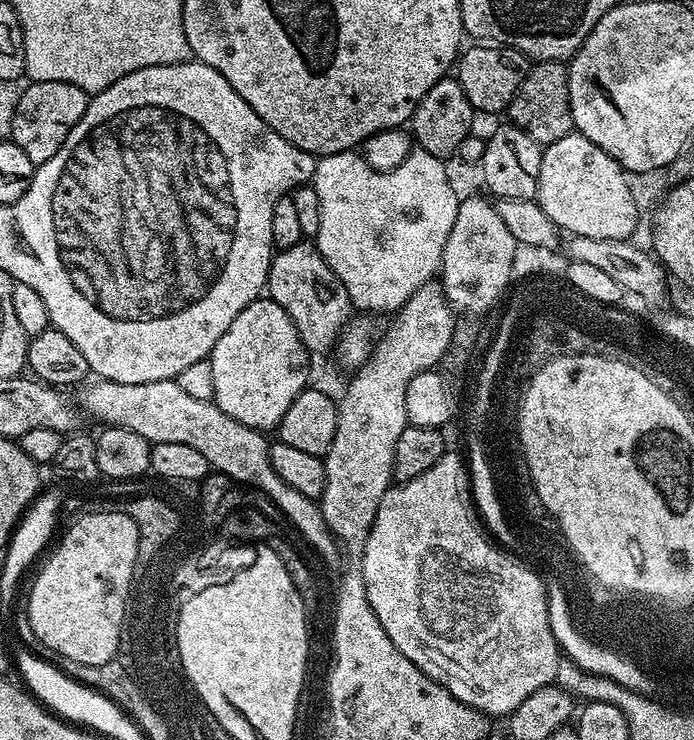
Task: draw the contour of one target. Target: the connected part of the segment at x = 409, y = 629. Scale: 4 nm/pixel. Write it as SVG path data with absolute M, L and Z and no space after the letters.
M452 450L445 451L444 456L438 458L438 462L430 466L430 470L426 470L426 474L418 474L418 478L393 483L378 506L378 514L374 514L374 526L370 526L364 550L358 557L358 567L364 579L366 598L378 622L382 622L382 630L390 634L390 642L394 642L394 646L398 646L398 650L402 650L402 654L406 654L406 658L410 658L410 662L418 666L418 670L422 670L431 680L436 680L446 690L450 690L450 694L454 694L458 702L477 708L489 718L507 718L518 706L522 706L522 702L526 702L526 698L530 698L530 694L534 694L534 690L555 681L555 671L558 670L562 651L551 630L544 577L535 567L521 562L516 556L505 551L486 531L485 523L473 500L469 465L461 453L460 456Z

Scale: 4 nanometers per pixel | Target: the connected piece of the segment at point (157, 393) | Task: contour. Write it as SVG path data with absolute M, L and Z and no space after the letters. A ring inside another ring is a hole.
M96 378L85 383L79 392L78 404L85 417L93 416L101 420L104 426L134 430L134 434L142 434L142 438L152 444L182 442L198 450L198 454L206 458L209 469L221 476L229 476L243 486L264 492L284 516L288 515L289 522L300 531L301 538L322 559L335 558L338 541L326 526L319 503L294 490L294 486L286 486L286 482L278 478L268 453L270 440L265 433L250 426L242 426L242 422L234 422L234 418L230 418L230 414L223 412L211 399L203 400L186 394L176 380L135 384Z

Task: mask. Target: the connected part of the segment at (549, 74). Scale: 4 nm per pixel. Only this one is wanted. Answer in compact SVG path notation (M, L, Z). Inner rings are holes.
M542 60L533 63L518 86L516 97L506 109L506 116L534 142L547 146L558 142L558 138L566 138L574 130L572 111L570 110L570 86L568 85L568 69L561 61Z

